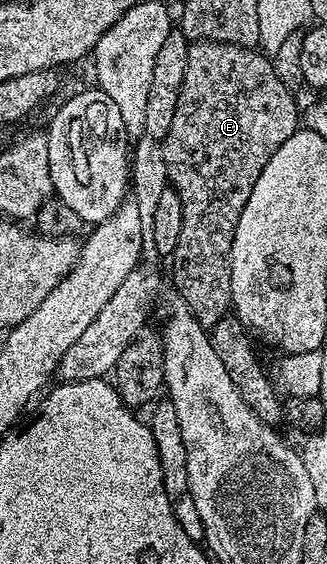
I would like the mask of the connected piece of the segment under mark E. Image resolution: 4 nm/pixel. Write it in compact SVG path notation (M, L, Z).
M191 42L189 45L189 56L185 60L185 80L181 80L181 92L177 96L177 112L173 112L173 124L169 127L169 132L162 138L161 145L164 152L165 167L168 168L168 180L170 189L181 196L181 208L185 212L185 217L181 223L181 240L177 240L177 248L169 255L171 262L171 282L179 289L179 294L183 297L182 305L189 313L199 321L204 328L212 328L219 320L229 314L232 309L231 304L231 245L233 236L237 228L237 220L249 200L249 192L253 192L253 184L261 176L265 164L293 136L295 131L300 129L299 106L295 103L296 95L285 84L281 84L281 76L273 68L271 58L266 53L249 46L237 46L234 42Z

